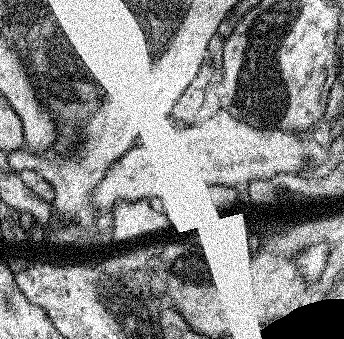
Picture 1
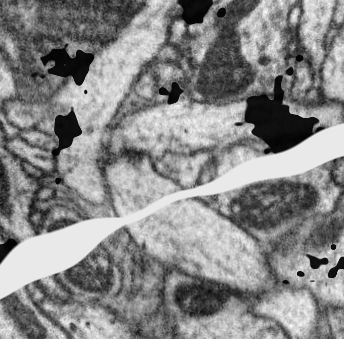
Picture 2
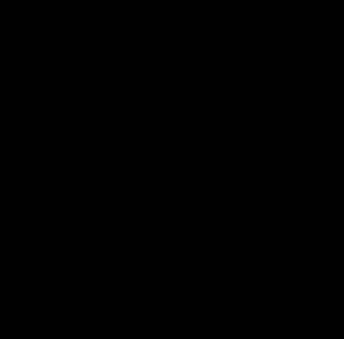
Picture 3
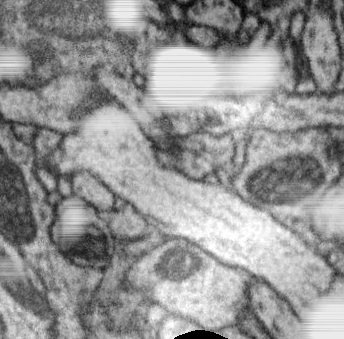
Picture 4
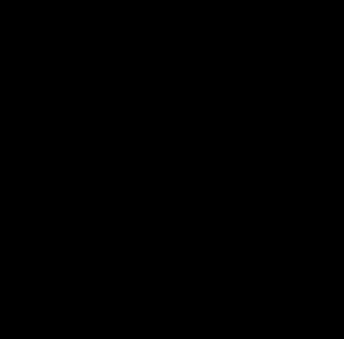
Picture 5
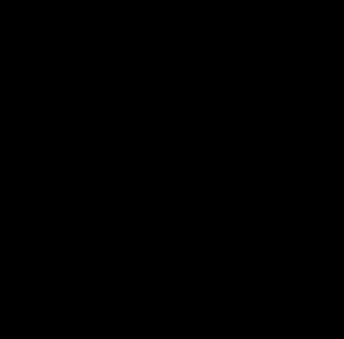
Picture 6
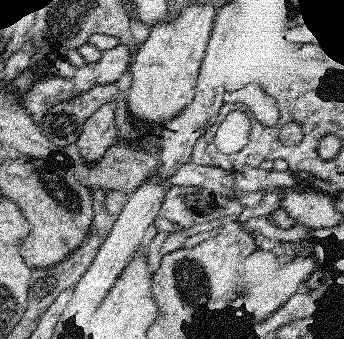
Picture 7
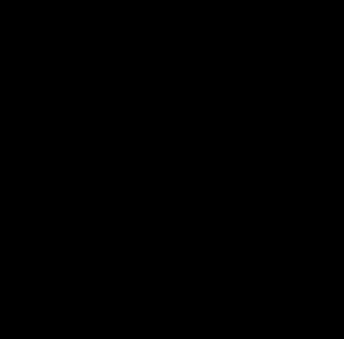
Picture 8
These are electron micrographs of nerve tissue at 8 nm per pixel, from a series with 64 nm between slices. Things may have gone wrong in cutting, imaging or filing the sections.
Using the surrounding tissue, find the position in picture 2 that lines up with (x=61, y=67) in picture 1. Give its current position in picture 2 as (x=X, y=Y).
(x=60, y=22)

